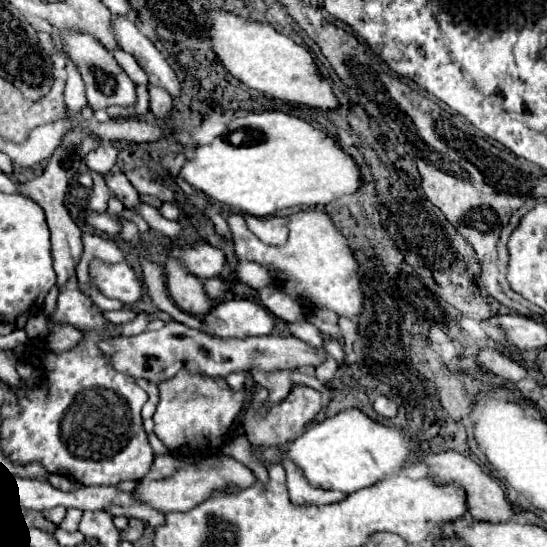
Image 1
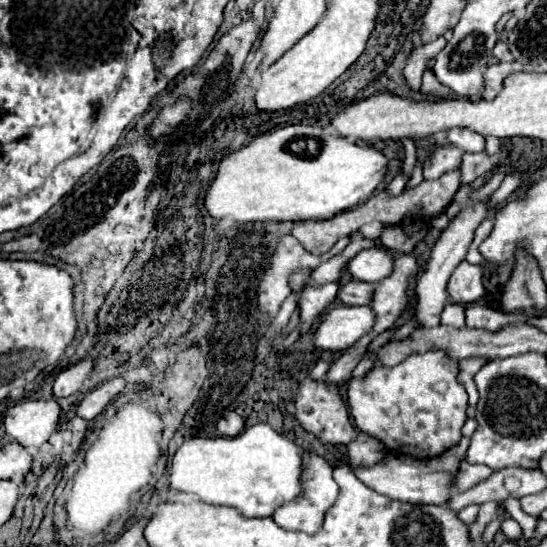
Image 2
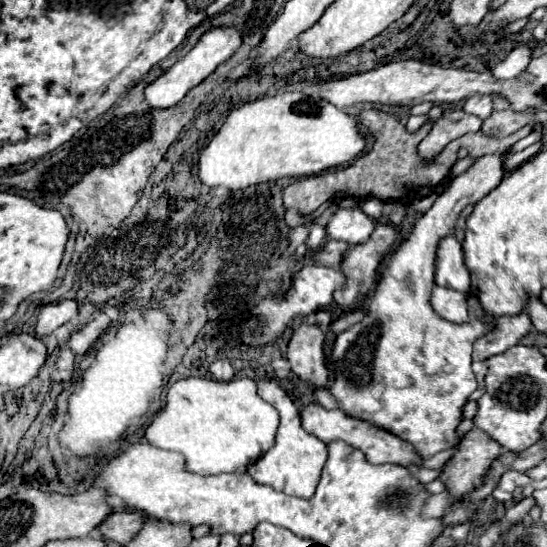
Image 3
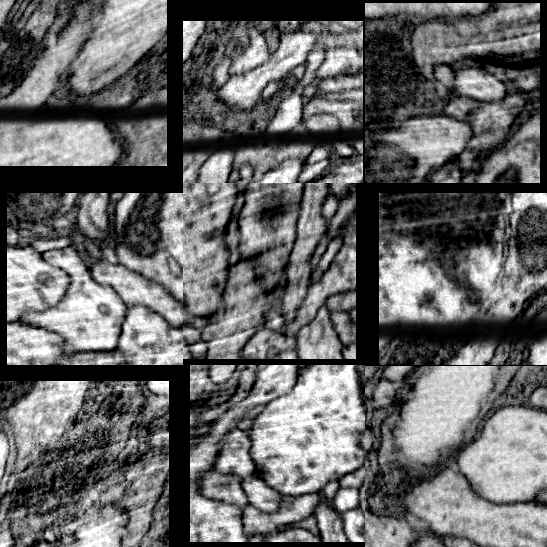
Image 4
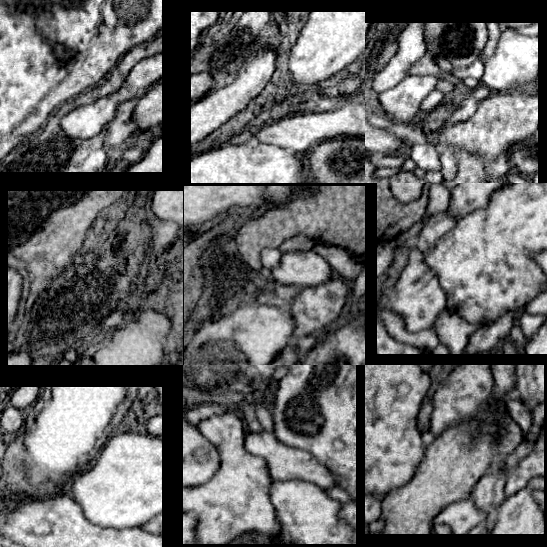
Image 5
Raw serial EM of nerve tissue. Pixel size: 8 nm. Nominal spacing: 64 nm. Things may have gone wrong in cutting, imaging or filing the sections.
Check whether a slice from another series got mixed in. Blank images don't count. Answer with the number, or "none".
none

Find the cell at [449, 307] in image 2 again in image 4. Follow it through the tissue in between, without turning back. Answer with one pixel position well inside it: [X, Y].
[218, 486]

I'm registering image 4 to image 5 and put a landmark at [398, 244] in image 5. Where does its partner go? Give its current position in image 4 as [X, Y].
[210, 418]

